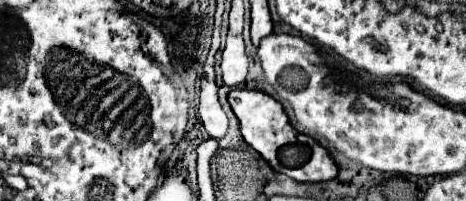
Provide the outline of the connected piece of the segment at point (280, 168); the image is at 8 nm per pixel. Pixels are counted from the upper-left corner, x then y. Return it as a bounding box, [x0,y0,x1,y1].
[228,89,338,183]

